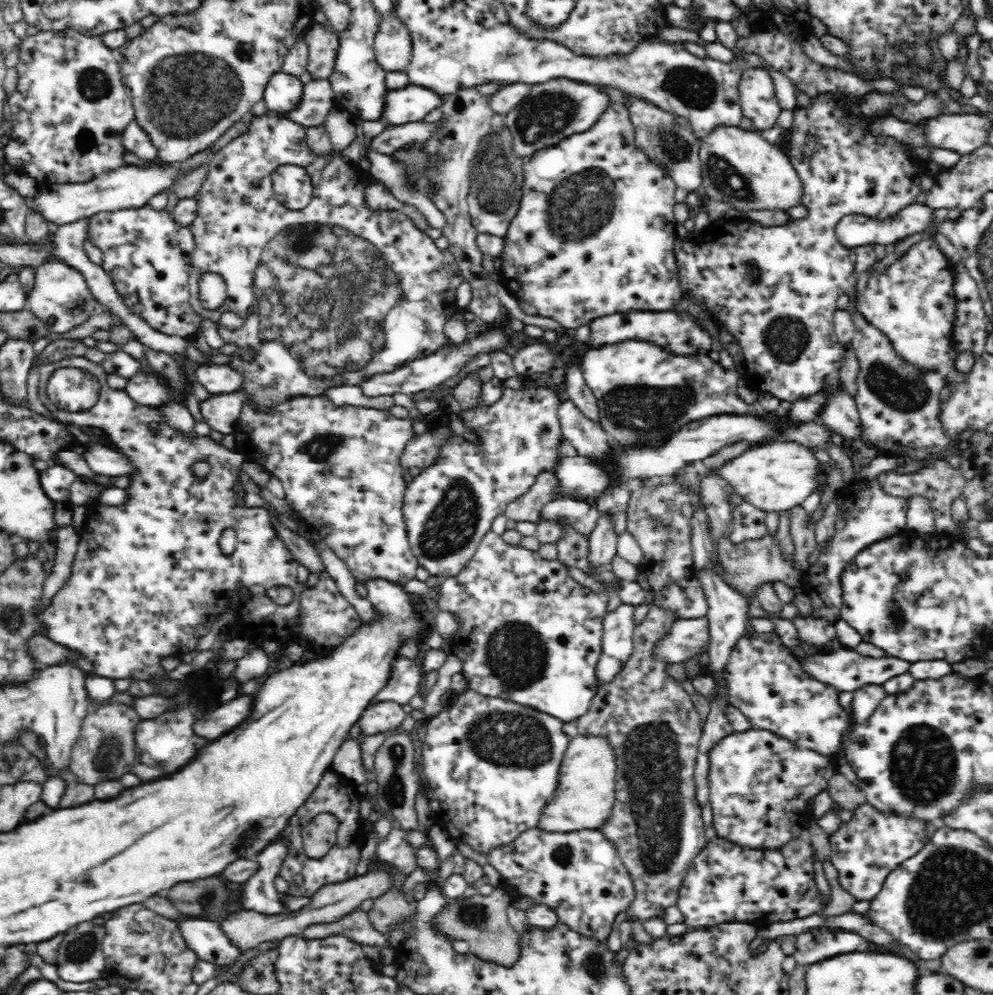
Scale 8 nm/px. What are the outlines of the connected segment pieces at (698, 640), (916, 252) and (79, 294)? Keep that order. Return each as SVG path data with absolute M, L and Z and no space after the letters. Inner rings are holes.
M707 615L678 619L671 632L655 647L655 654L667 663L686 662L697 658L700 648L711 641Z
M933 236L913 244L901 257L882 273L870 276L866 287L857 297L855 308L871 326L880 330L891 341L895 350L907 362L924 370L940 367L949 369L958 358L952 342L952 330L956 320L957 298L955 297L955 265L944 255Z
M45 260L35 268L35 282L27 295L25 309L50 330L50 334L66 334L86 322L101 308L86 284L84 275L62 260Z

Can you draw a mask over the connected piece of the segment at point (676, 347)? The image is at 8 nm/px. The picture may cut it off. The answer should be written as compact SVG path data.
M685 309L682 312L672 311L616 311L614 314L600 315L593 319L590 326L588 345L591 348L606 346L609 343L624 342L626 339L651 340L660 347L667 348L676 355L689 355L690 352L707 352L712 350L713 338L708 334Z

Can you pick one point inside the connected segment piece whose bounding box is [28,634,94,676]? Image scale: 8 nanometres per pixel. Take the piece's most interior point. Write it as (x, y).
(44, 651)

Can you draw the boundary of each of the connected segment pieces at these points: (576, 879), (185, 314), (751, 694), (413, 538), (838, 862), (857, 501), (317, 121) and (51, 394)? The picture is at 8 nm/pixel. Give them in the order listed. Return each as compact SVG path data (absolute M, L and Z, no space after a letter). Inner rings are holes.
M535 827L520 834L520 837L516 838L516 840L512 843L492 850L490 853L486 854L486 856L488 858L488 864L492 865L500 873L500 875L502 875L505 888L516 888L522 896L532 898L532 904L544 904L554 909L558 915L559 922L571 926L571 929L578 931L580 935L588 935L591 936L591 938L598 939L610 939L611 935L614 935L614 918L616 918L616 915L619 912L626 911L628 906L630 906L636 898L636 891L634 890L634 883L632 882L631 875L629 874L627 867L620 861L615 844L612 843L611 840L608 839L606 835L603 835L603 832L598 829L558 832L543 831L543 828Z
M150 205L99 212L88 219L90 224L86 239L102 251L101 267L112 278L117 293L132 314L163 334L191 338L200 331L204 319L192 308L189 291L191 254L196 250L195 235L192 234L191 227L180 225L176 222L175 215L167 209L156 211Z
M776 632L756 636L742 634L742 638L734 644L730 658L724 665L726 665L724 672L714 680L726 681L729 704L739 708L740 712L748 718L751 728L775 731L777 735L791 739L797 747L815 750L823 755L835 755L839 750L841 733L849 720L849 711L839 705L839 691L805 673L797 664L796 655L788 650Z
M504 386L502 390L502 398L498 402L494 402L491 406L478 406L473 407L472 410L461 410L460 417L463 419L464 423L470 427L472 431L478 431L476 433L476 442L470 443L466 441L464 437L452 433L451 437L447 439L446 442L441 442L440 446L440 458L428 466L428 468L422 469L417 475L407 483L407 489L404 494L404 521L406 521L408 542L410 543L410 548L412 553L416 555L419 566L428 570L428 572L434 576L445 576L453 577L456 576L466 565L467 562L471 560L472 556L476 552L480 541L483 540L484 534L491 530L491 524L495 521L496 517L500 514L505 514L506 507L514 502L520 496L524 496L529 488L536 482L536 478L540 473L544 471L552 471L554 467L557 466L558 459L562 457L559 456L558 446L562 441L562 433L560 421L557 415L557 410L562 398L558 394L549 388L542 388L542 386L530 386L530 388L524 388L524 390L514 390L514 388L508 388Z
M866 802L852 812L853 818L843 822L840 829L829 837L831 862L838 871L838 880L844 890L857 901L871 901L889 872L924 846L927 822L880 813Z
M875 479L869 483L869 487L847 496L846 507L836 521L834 535L817 551L817 562L800 572L800 587L813 601L812 617L822 617L834 624L841 619L842 576L846 565L870 543L891 537L892 533L904 529L907 520L906 512L906 500L899 500L886 494Z
M312 79L303 84L301 99L295 109L282 114L269 110L265 114L276 114L301 126L311 128L323 125L327 114L335 107L338 105L329 79Z
M60 368L49 379L47 396L62 410L88 410L98 402L102 385L93 374L77 368Z

